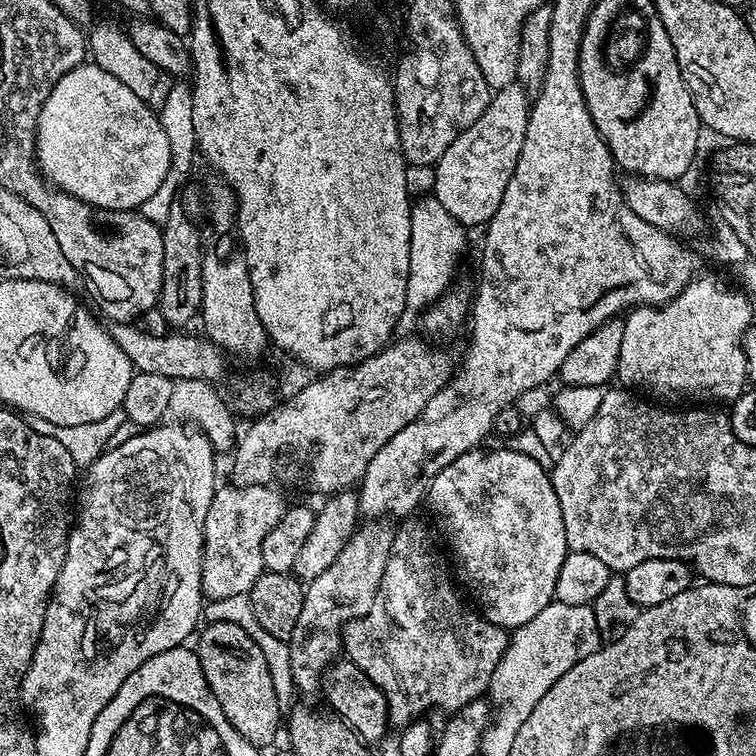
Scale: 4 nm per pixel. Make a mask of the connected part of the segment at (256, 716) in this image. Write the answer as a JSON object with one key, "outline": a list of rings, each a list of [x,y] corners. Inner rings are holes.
{"outline":[[[233,622],[205,623],[199,629],[199,636],[200,641],[194,644],[194,651],[214,698],[218,698],[218,706],[222,706],[222,714],[226,714],[230,726],[234,726],[246,742],[257,746],[270,743],[276,731],[279,728],[281,731],[282,713],[266,657],[258,643]]]}

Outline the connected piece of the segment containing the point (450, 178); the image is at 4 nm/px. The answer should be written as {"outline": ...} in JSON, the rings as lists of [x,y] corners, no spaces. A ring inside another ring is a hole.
{"outline":[[[520,83],[495,89],[482,118],[478,118],[474,126],[460,131],[458,138],[454,138],[446,154],[442,154],[434,166],[436,177],[432,180],[431,191],[465,229],[479,229],[487,225],[488,220],[494,218],[494,210],[498,210],[498,205],[502,203],[510,174],[514,174],[514,166],[518,166],[522,138],[526,138],[529,107],[529,93]]]}

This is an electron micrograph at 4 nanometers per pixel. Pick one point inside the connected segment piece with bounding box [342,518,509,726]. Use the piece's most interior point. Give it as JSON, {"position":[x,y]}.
{"position":[420,646]}

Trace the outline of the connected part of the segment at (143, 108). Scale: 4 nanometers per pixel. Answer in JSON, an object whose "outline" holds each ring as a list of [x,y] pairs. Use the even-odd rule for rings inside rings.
{"outline":[[[85,62],[58,78],[38,114],[36,163],[41,177],[66,194],[77,196],[96,208],[131,212],[138,210],[142,202],[158,190],[162,178],[166,178],[166,170],[170,170],[170,142],[149,101],[138,98],[138,94],[122,86],[114,74],[106,74],[102,66]]]}

